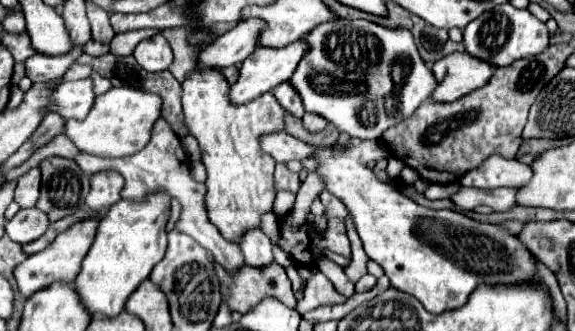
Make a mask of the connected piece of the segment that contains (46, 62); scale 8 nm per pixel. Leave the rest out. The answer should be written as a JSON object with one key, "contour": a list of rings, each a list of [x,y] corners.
{"contour":[[[74,45],[68,53],[64,55],[32,55],[26,61],[26,75],[36,83],[36,81],[52,81],[64,75],[72,63],[84,53],[80,45]]]}

